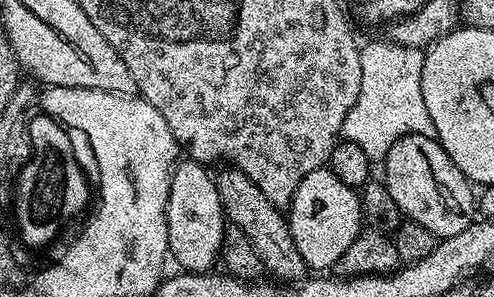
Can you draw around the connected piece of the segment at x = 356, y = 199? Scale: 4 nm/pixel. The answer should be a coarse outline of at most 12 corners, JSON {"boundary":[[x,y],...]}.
{"boundary":[[327,166],[286,209],[309,269],[339,265],[362,231],[361,197]]}

